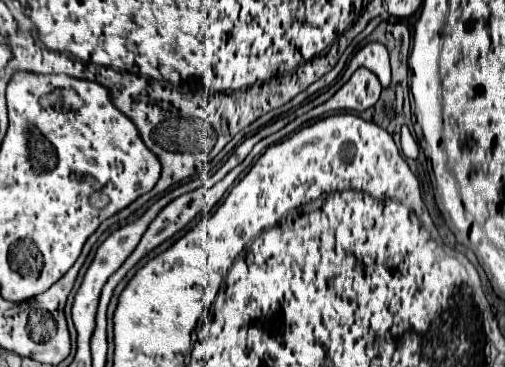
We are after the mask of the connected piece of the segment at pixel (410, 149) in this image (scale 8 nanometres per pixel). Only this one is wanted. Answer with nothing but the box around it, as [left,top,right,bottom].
[402,127,418,159]

